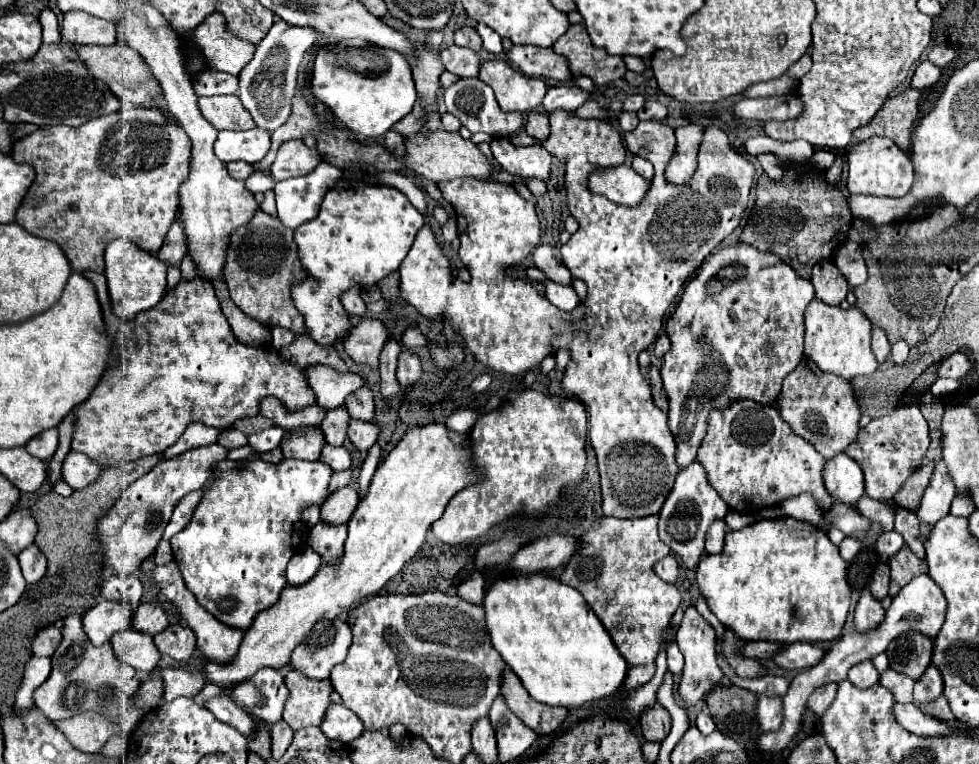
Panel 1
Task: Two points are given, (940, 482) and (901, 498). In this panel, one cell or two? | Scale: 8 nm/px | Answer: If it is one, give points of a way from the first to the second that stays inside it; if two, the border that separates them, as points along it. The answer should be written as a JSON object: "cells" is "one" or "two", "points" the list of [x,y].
{"cells":"two","points":[[915,513],[917,512],[917,507],[919,507],[922,496],[924,495],[926,488],[928,487],[935,465]]}

